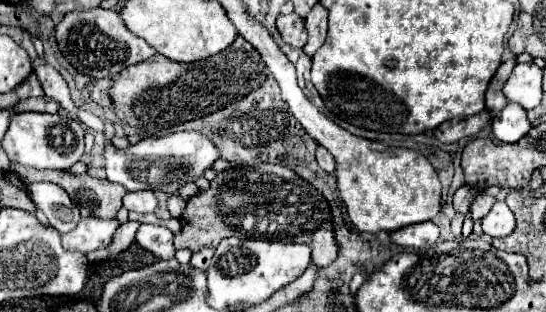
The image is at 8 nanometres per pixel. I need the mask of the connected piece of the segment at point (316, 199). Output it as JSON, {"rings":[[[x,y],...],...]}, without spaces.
{"rings":[[[238,165],[218,173],[208,191],[200,191],[186,203],[180,223],[182,231],[174,237],[176,249],[186,247],[190,251],[200,251],[204,247],[216,247],[226,237],[242,235],[268,241],[288,239],[306,243],[312,247],[312,261],[318,267],[326,267],[340,253],[328,201],[316,187],[284,165]]]}

